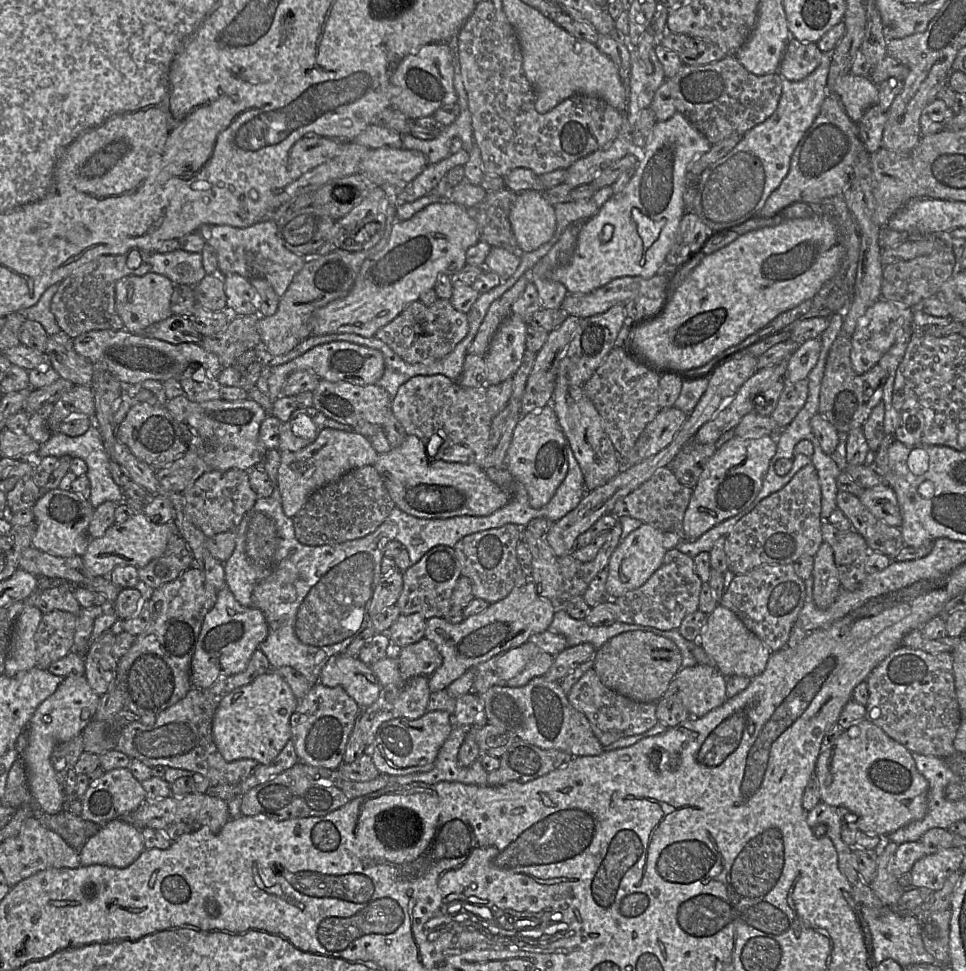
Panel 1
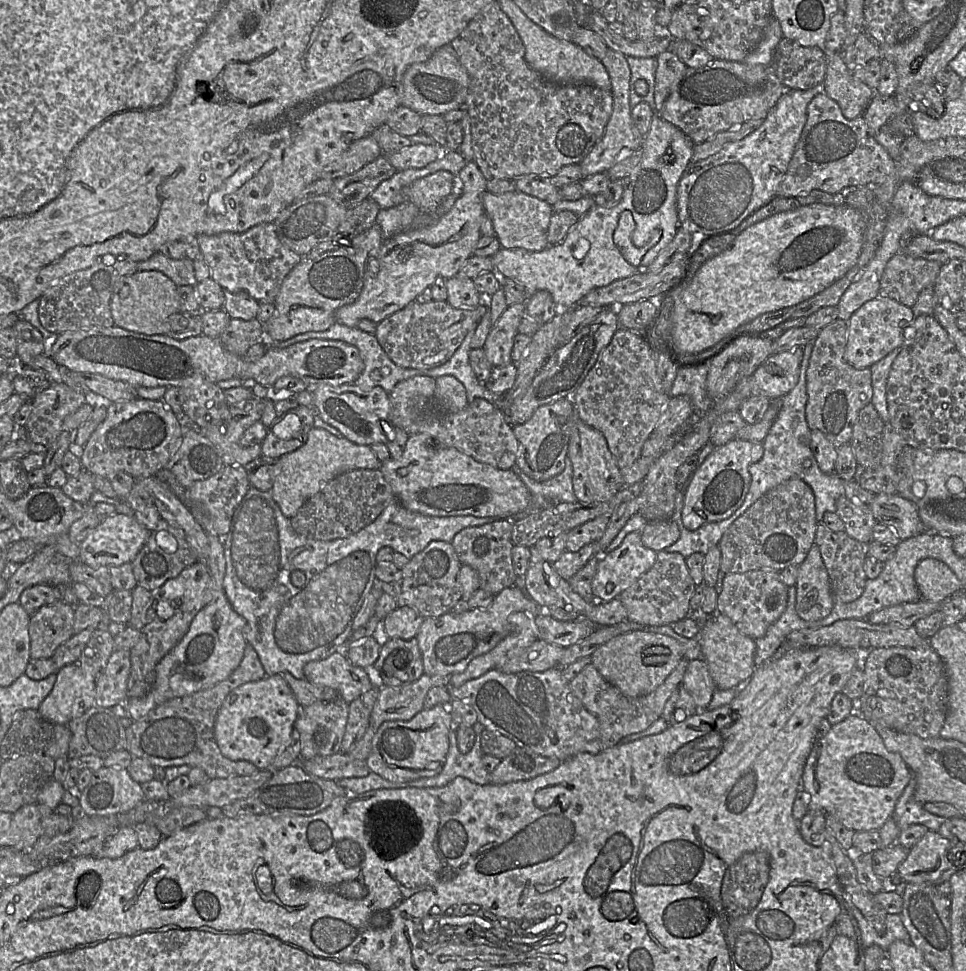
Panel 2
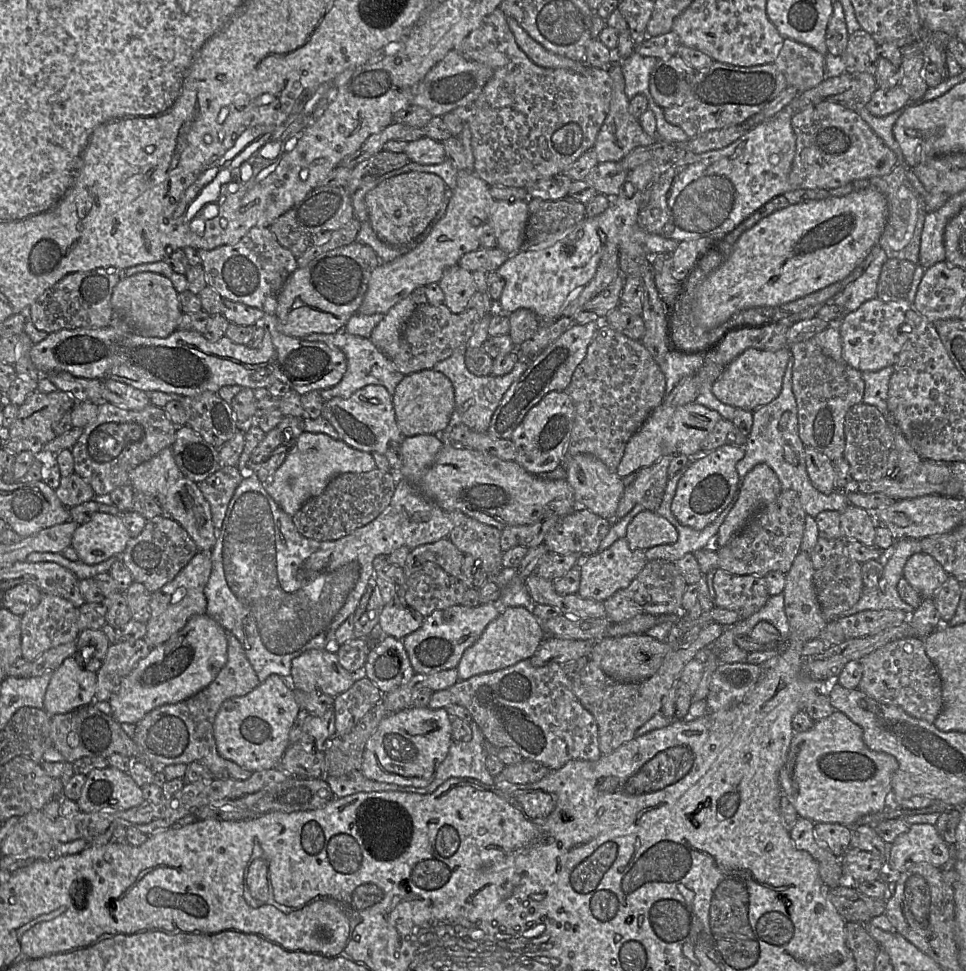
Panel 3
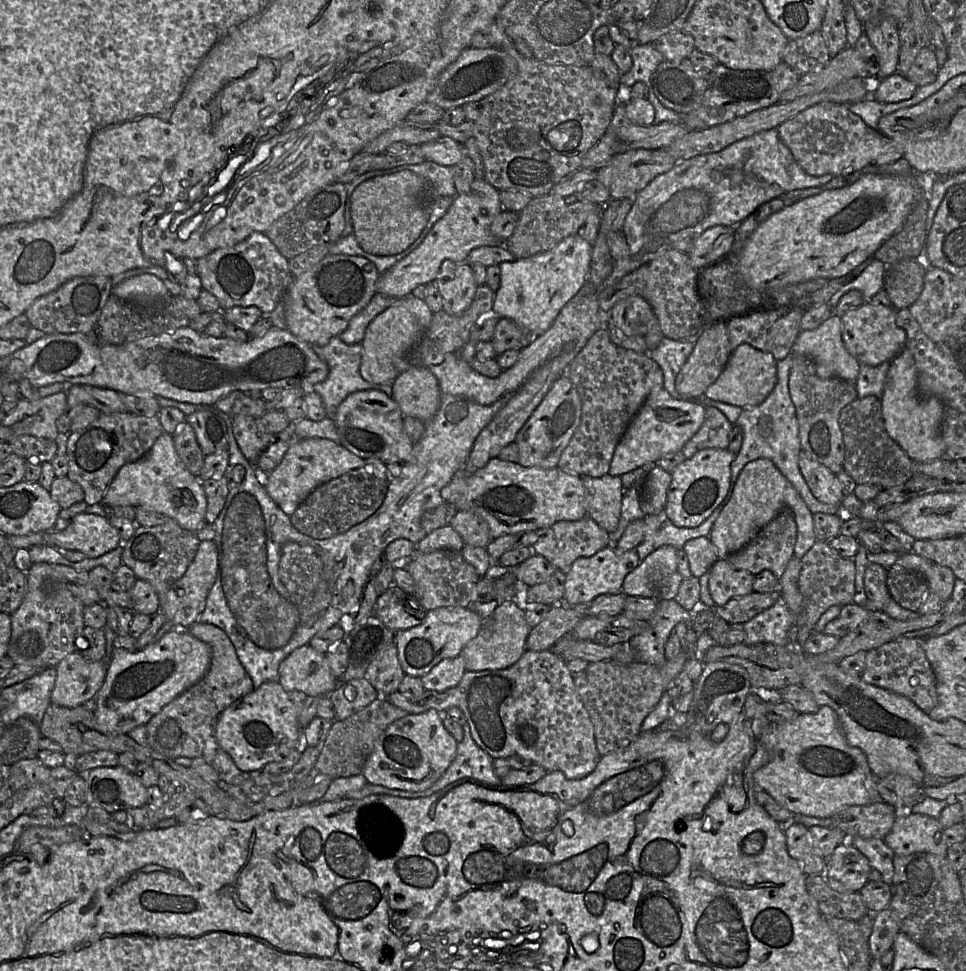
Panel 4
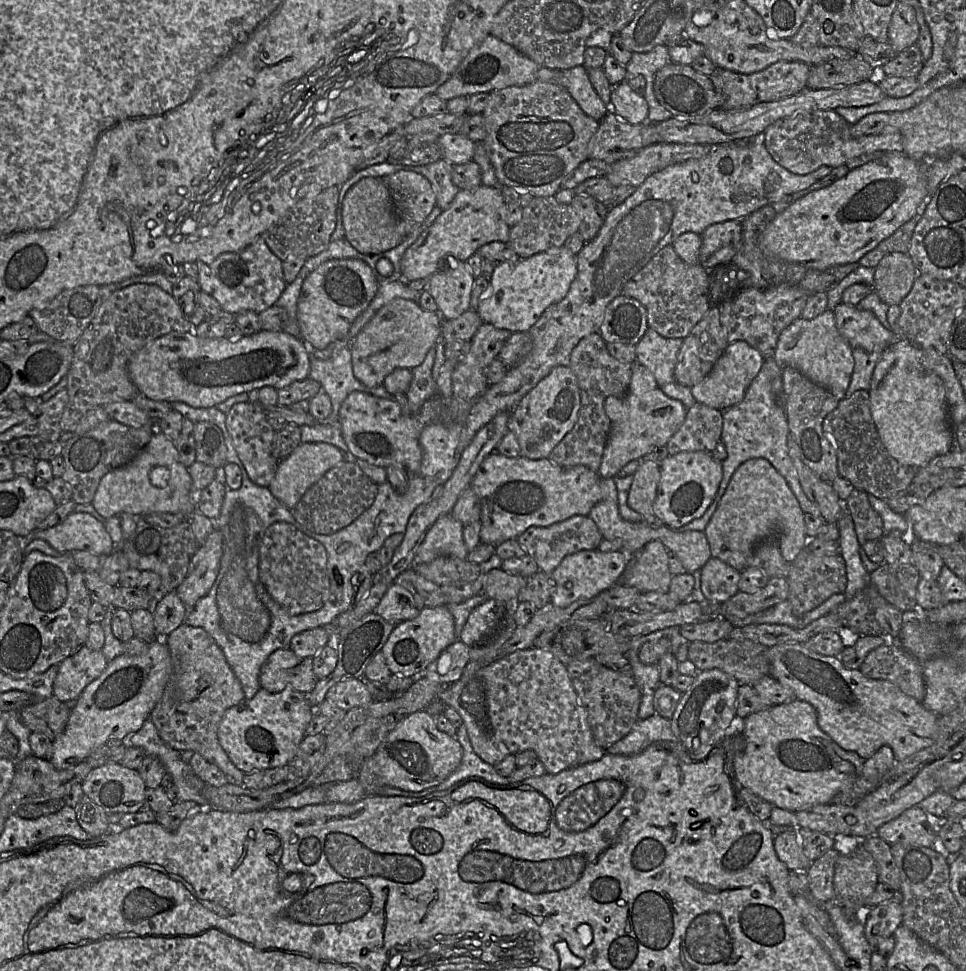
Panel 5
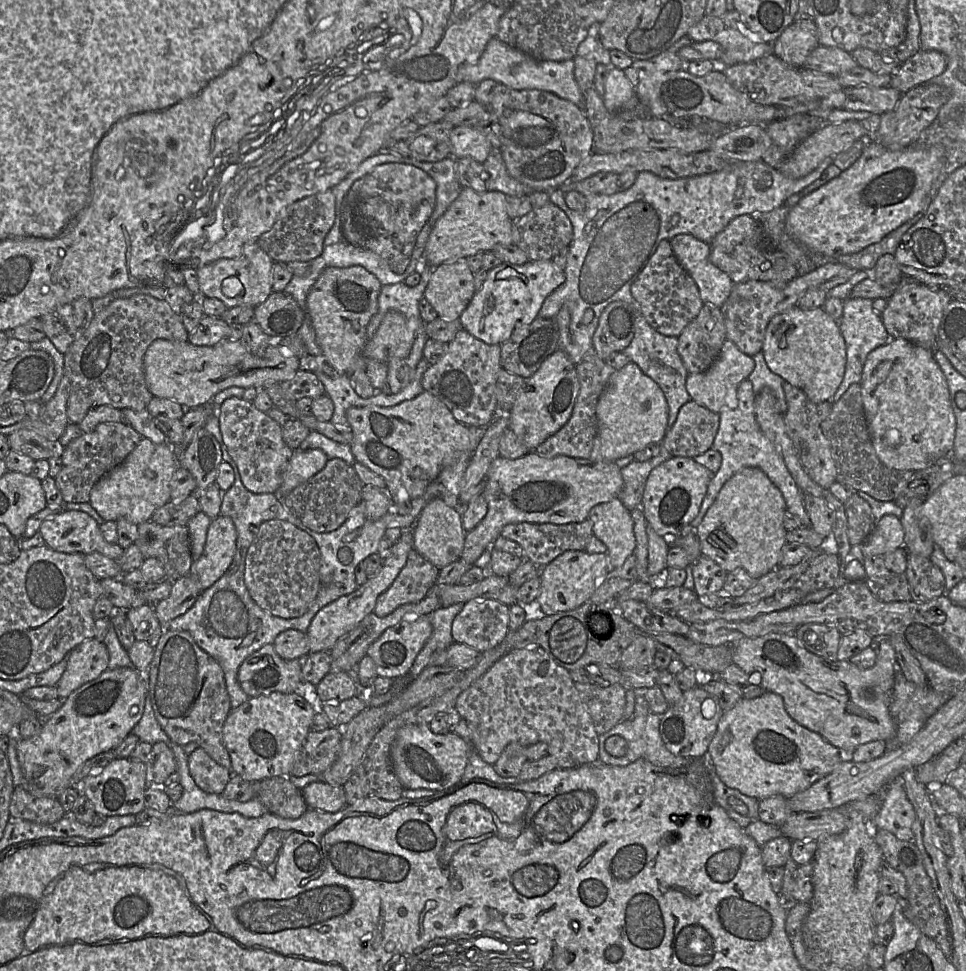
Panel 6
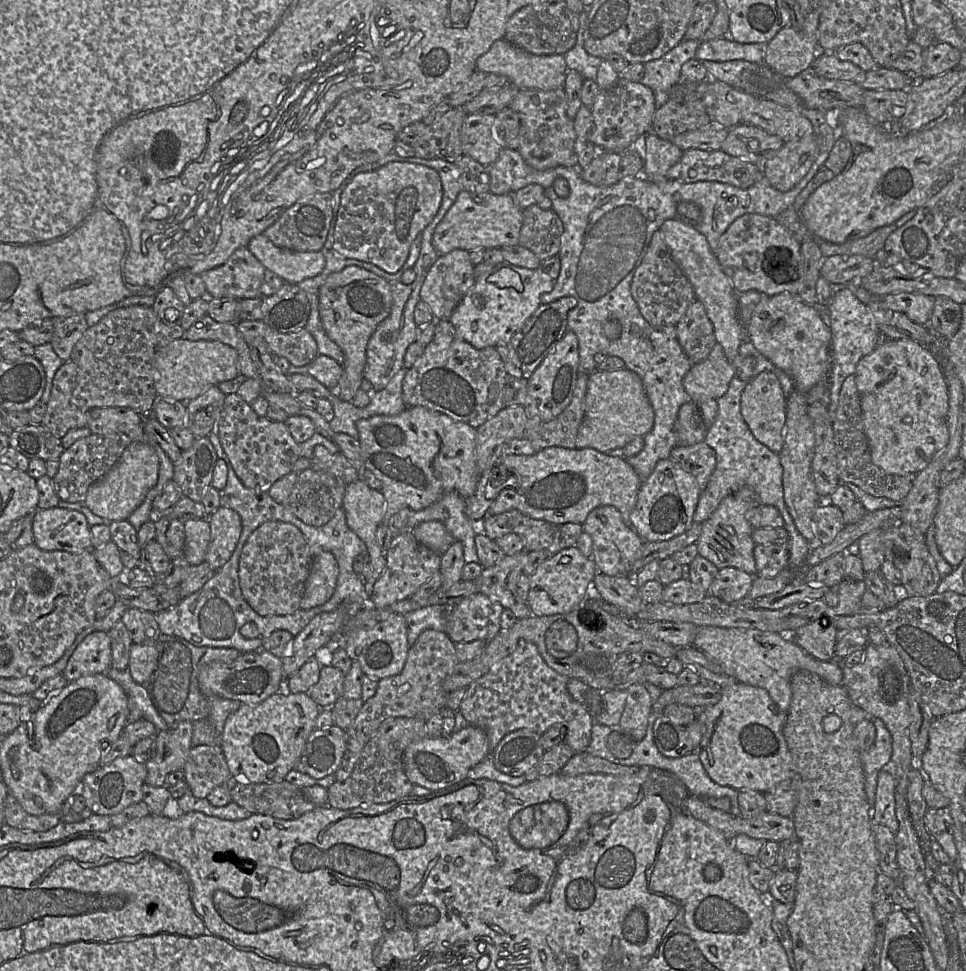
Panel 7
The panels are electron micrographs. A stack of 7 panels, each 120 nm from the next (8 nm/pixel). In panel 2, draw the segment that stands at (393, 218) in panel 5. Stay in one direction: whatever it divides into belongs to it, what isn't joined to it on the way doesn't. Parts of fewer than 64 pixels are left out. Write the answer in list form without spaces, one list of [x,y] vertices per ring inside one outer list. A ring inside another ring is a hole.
[[[446,170],[437,171],[403,188],[403,200],[418,207],[420,212],[433,212],[453,188],[454,175]]]

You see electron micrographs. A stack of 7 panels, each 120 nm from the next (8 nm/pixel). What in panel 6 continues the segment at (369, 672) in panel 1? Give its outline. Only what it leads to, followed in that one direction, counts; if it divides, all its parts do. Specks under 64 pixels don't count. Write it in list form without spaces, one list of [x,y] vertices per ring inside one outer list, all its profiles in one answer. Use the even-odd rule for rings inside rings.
[[[267,644],[242,662],[237,679],[249,697],[269,695],[272,692],[292,693],[298,687],[304,687],[301,669],[302,662],[299,659],[284,660],[276,653],[272,644]]]

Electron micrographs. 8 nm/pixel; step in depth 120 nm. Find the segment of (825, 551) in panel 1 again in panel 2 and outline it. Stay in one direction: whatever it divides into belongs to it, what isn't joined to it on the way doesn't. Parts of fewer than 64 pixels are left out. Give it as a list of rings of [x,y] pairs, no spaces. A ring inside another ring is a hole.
[[[813,545],[805,560],[798,565],[795,588],[795,611],[804,621],[827,617],[834,606],[829,576],[820,550]]]

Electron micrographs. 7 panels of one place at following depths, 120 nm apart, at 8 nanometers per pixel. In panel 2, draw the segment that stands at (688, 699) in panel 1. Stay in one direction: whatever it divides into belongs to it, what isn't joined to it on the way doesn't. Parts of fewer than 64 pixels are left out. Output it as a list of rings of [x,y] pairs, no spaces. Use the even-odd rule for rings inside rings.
[[[704,660],[688,661],[681,686],[691,695],[699,710],[707,708],[716,690]]]

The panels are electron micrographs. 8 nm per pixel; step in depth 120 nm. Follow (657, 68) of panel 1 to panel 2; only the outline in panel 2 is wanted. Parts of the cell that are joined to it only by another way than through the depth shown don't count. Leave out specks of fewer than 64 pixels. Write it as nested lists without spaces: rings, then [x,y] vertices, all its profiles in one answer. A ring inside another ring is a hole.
[[[626,57],[631,71],[630,77],[630,107],[631,109],[640,102],[646,102],[650,105],[655,114],[660,116],[656,111],[654,102],[655,72],[657,69],[656,57]],[[639,79],[644,79],[648,83],[648,93],[640,96],[635,90],[635,84]]]

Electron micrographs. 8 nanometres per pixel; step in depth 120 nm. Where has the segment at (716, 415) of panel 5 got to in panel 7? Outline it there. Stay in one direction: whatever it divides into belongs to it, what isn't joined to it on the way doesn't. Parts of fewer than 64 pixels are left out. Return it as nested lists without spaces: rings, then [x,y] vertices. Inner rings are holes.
[[[694,401],[683,404],[674,426],[676,446],[692,446],[704,442],[707,432],[698,405]]]

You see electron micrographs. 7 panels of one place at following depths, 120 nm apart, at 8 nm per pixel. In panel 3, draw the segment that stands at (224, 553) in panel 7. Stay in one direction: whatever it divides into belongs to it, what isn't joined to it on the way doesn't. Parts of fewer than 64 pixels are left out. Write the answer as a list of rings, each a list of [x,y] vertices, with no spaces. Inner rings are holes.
[[[198,551],[172,581],[152,594],[151,616],[146,624],[147,634],[144,637],[151,647],[159,646],[169,640],[187,624],[191,617],[205,614],[207,599],[204,590],[212,568],[212,551]]]

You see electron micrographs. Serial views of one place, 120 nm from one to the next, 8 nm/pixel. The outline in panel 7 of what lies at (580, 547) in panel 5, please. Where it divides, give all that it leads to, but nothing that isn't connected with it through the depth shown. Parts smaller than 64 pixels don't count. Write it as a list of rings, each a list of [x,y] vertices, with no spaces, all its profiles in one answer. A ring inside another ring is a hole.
[[[518,510],[487,515],[479,523],[479,529],[492,540],[506,534],[517,534],[523,540],[526,551],[545,550],[551,555],[576,546],[583,533],[582,524],[552,524],[531,518]]]

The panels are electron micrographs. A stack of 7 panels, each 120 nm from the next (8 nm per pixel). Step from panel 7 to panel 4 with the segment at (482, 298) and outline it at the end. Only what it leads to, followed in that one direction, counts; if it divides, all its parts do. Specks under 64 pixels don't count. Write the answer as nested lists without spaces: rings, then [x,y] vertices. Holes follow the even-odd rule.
[[[571,235],[545,252],[499,264],[501,282],[495,292],[492,313],[513,320],[534,335],[544,333],[554,322],[563,306],[570,301],[586,282],[590,269],[593,245],[579,235]]]

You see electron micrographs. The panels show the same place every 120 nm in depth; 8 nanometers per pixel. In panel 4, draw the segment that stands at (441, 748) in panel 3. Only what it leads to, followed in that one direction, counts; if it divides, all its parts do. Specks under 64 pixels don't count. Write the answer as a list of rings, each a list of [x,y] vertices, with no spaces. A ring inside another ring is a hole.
[[[435,709],[407,714],[394,721],[380,735],[362,774],[367,783],[410,792],[430,788],[456,757],[457,744],[445,729],[443,714]]]

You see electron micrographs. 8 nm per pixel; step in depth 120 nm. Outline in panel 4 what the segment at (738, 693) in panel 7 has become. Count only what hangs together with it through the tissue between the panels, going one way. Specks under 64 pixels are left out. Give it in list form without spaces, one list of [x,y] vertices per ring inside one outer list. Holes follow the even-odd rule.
[[[820,706],[816,713],[799,714],[791,721],[770,723],[763,731],[762,744],[768,752],[769,761],[754,773],[756,787],[767,792],[793,814],[832,818],[847,807],[882,801],[877,790],[877,779],[866,755],[861,749],[848,745],[839,718],[830,707]]]

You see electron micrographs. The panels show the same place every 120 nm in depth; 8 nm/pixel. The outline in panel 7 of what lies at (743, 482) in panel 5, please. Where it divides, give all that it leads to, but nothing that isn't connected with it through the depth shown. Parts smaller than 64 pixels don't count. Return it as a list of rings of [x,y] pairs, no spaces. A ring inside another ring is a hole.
[[[748,487],[725,497],[711,516],[702,523],[697,544],[698,555],[712,562],[718,569],[734,567],[756,576],[756,564],[753,555],[756,543],[752,539],[755,529],[746,519],[746,513],[759,504],[758,496]]]

